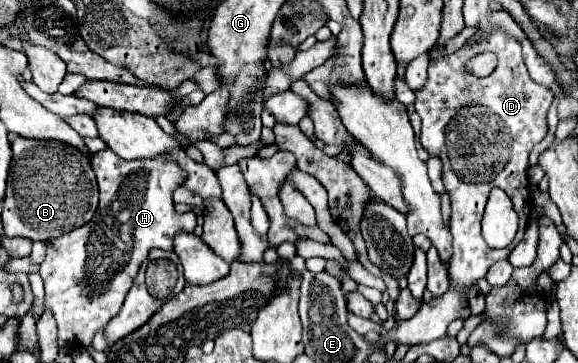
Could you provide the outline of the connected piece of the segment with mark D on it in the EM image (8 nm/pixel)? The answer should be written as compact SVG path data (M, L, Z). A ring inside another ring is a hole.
M492 30L478 42L470 40L452 56L432 60L426 84L414 94L416 112L422 116L422 146L430 156L440 158L442 182L452 202L450 232L454 238L454 256L448 264L452 290L466 298L462 288L468 288L476 284L478 278L484 278L488 268L494 262L508 258L510 250L514 250L522 240L532 212L526 174L530 166L528 154L548 132L546 114L554 94L530 78L522 58L522 44L516 38L510 38L510 34L502 34L502 30ZM482 52L494 52L498 56L496 72L486 78L476 78L464 72L466 62ZM492 188L500 188L510 196L520 218L516 240L502 250L490 248L480 234L480 220Z

